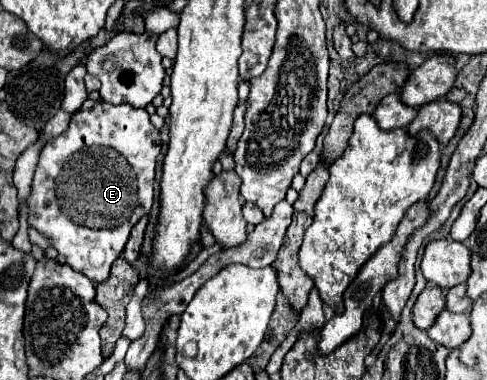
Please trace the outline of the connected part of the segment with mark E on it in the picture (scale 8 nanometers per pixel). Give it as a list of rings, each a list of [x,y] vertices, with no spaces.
[[[99,101],[93,109],[81,109],[71,117],[67,131],[63,131],[41,149],[33,177],[33,191],[27,201],[29,227],[45,235],[51,247],[57,249],[57,253],[71,269],[85,273],[85,277],[89,277],[95,285],[107,281],[111,263],[121,255],[133,225],[151,211],[159,153],[159,129],[151,125],[149,113],[145,109],[135,109],[127,103],[111,105],[105,101]]]

